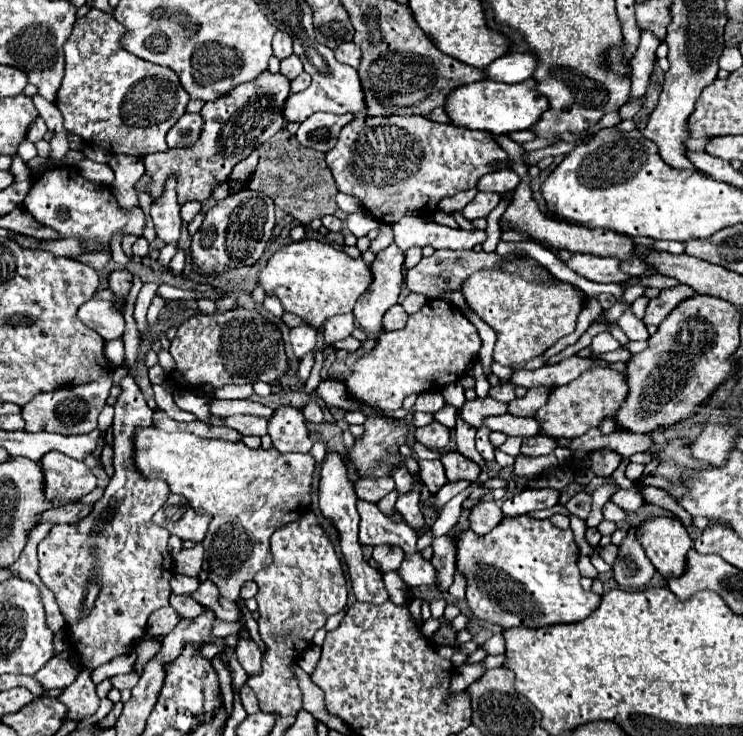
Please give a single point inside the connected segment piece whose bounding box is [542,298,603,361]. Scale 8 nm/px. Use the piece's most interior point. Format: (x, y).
(591, 311)

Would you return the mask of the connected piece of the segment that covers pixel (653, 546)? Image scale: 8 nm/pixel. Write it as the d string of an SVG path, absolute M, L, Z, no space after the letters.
M649 517L641 521L641 543L645 555L663 577L683 573L685 555L693 545L681 521L669 517Z

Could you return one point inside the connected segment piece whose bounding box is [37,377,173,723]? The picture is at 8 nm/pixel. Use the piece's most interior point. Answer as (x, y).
(107, 579)

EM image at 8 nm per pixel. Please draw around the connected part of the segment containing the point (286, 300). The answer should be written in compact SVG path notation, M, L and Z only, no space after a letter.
M303 239L275 251L259 271L255 285L263 287L265 295L275 295L281 301L283 311L293 313L303 321L309 321L309 325L321 329L329 317L353 311L357 297L369 287L369 283L371 271L361 257L353 259L329 243Z

